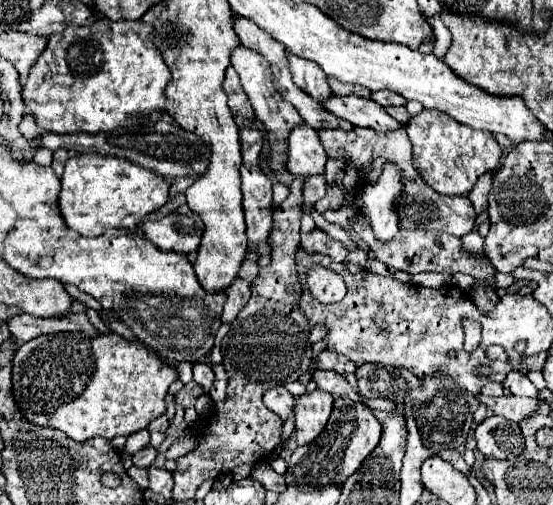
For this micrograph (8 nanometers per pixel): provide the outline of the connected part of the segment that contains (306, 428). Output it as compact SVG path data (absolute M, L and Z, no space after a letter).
M323 389L307 391L301 397L297 397L295 403L297 445L307 445L309 441L313 441L323 431L331 411L333 411L333 397Z

